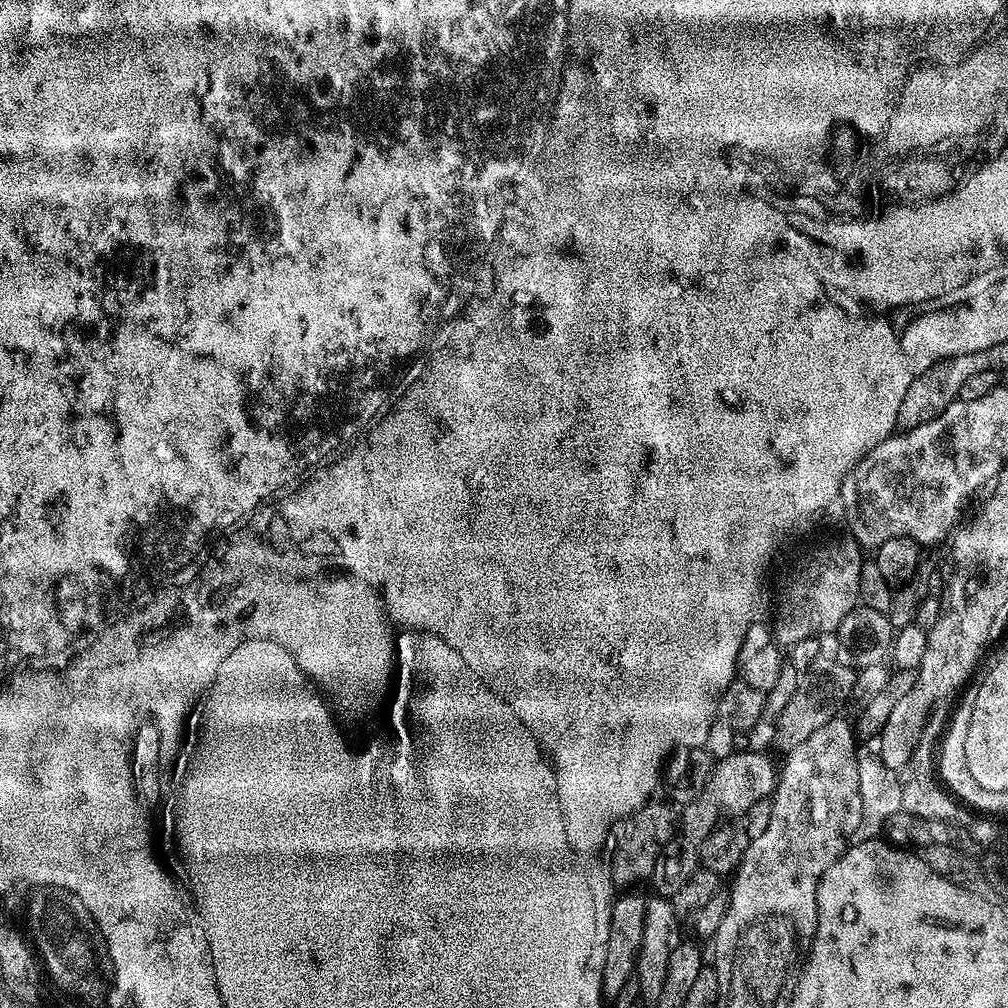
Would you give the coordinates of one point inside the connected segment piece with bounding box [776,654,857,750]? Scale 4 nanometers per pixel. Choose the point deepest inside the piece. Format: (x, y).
(823, 689)

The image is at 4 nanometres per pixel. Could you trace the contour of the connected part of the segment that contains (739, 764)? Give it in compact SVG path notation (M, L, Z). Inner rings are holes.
M737 750L730 754L730 758L719 761L713 767L712 776L706 782L702 794L698 794L694 802L683 805L683 835L696 842L705 840L723 821L720 820L723 816L743 817L756 802L769 799L776 790L778 768L772 765L768 755L767 751Z

